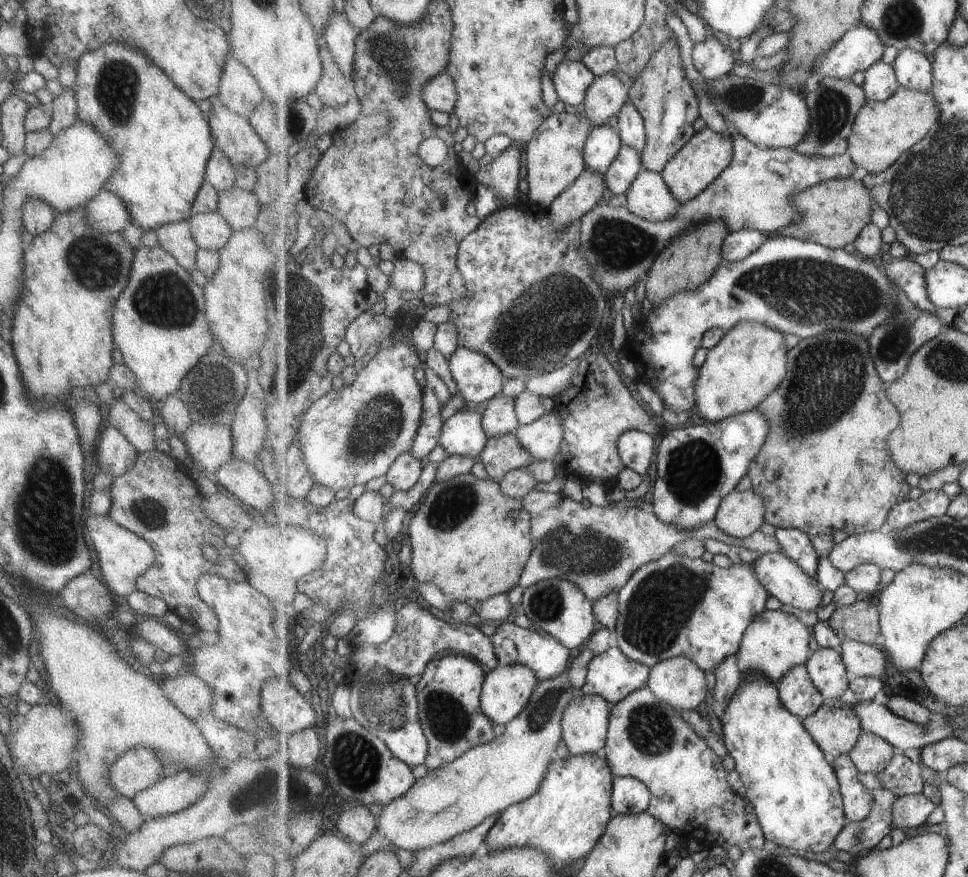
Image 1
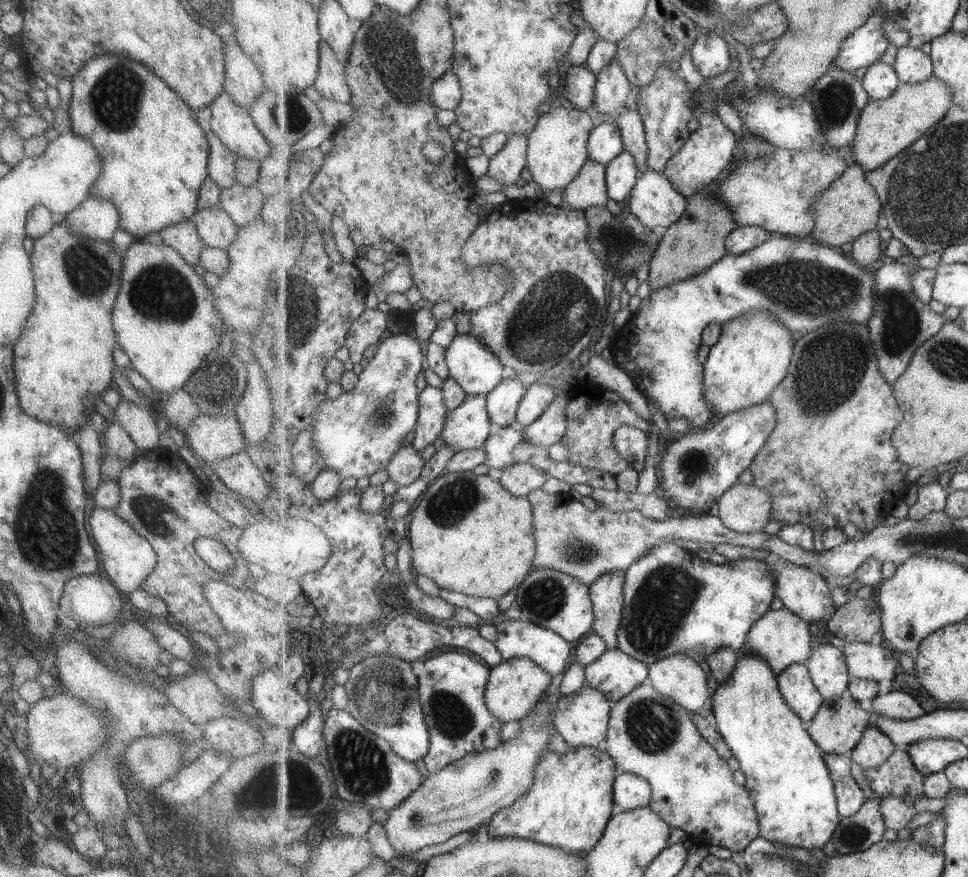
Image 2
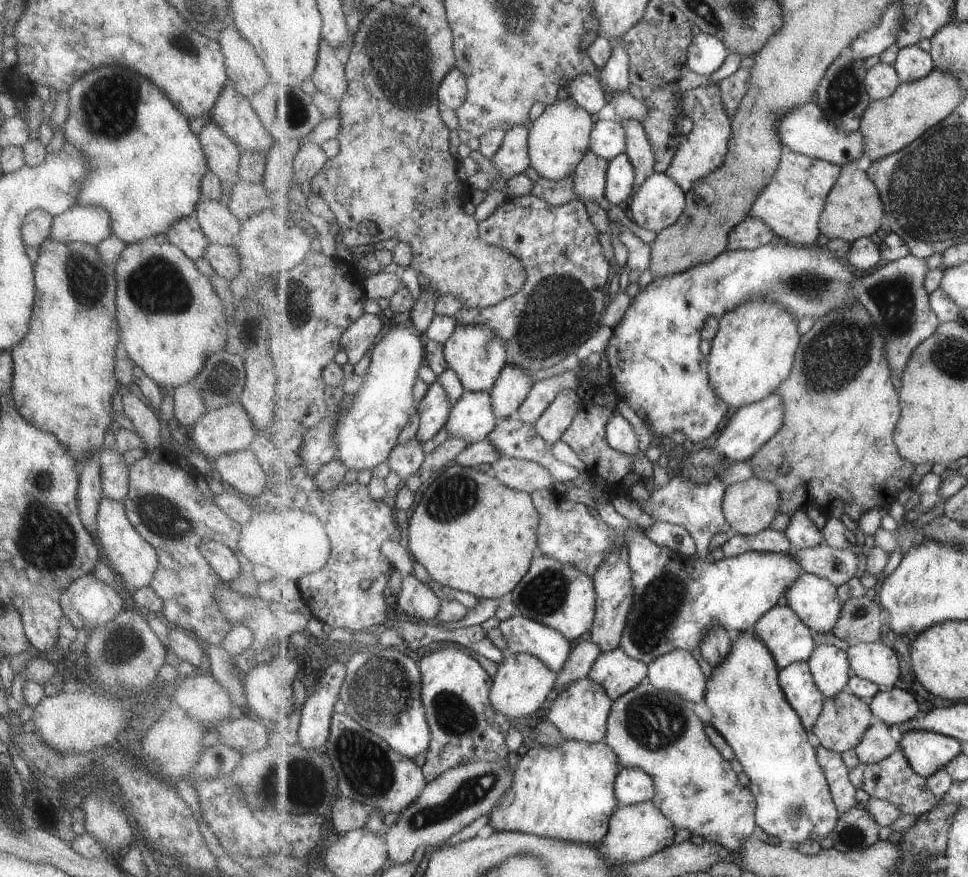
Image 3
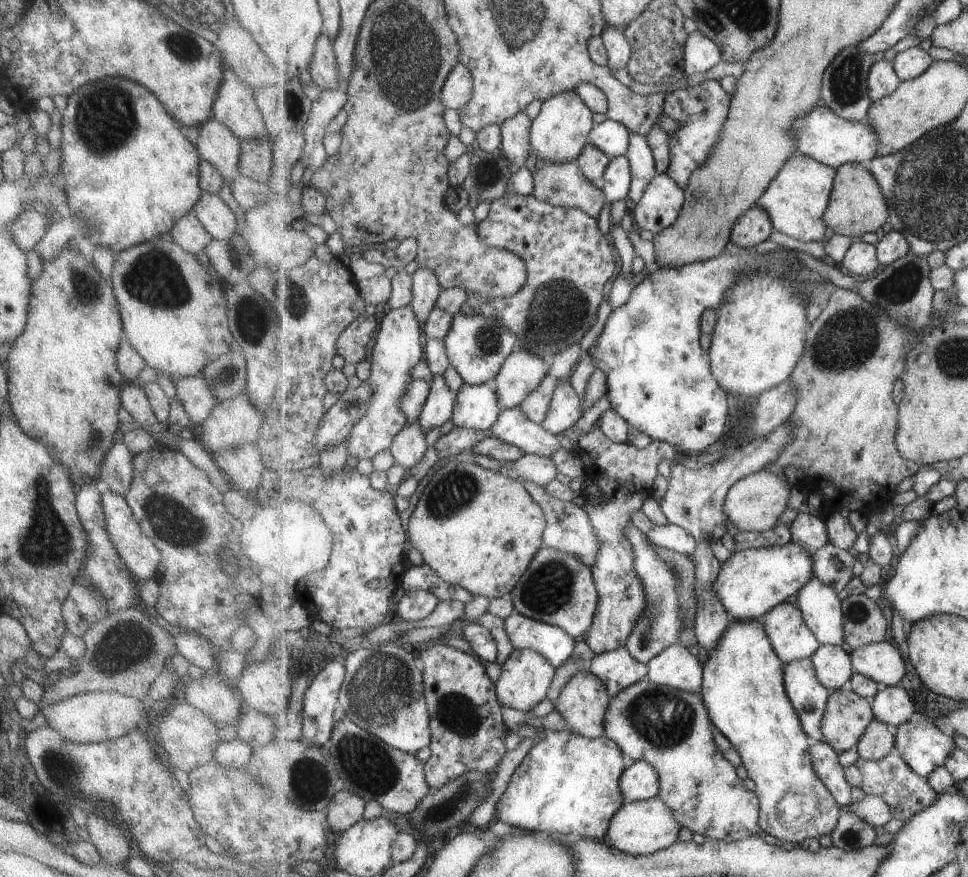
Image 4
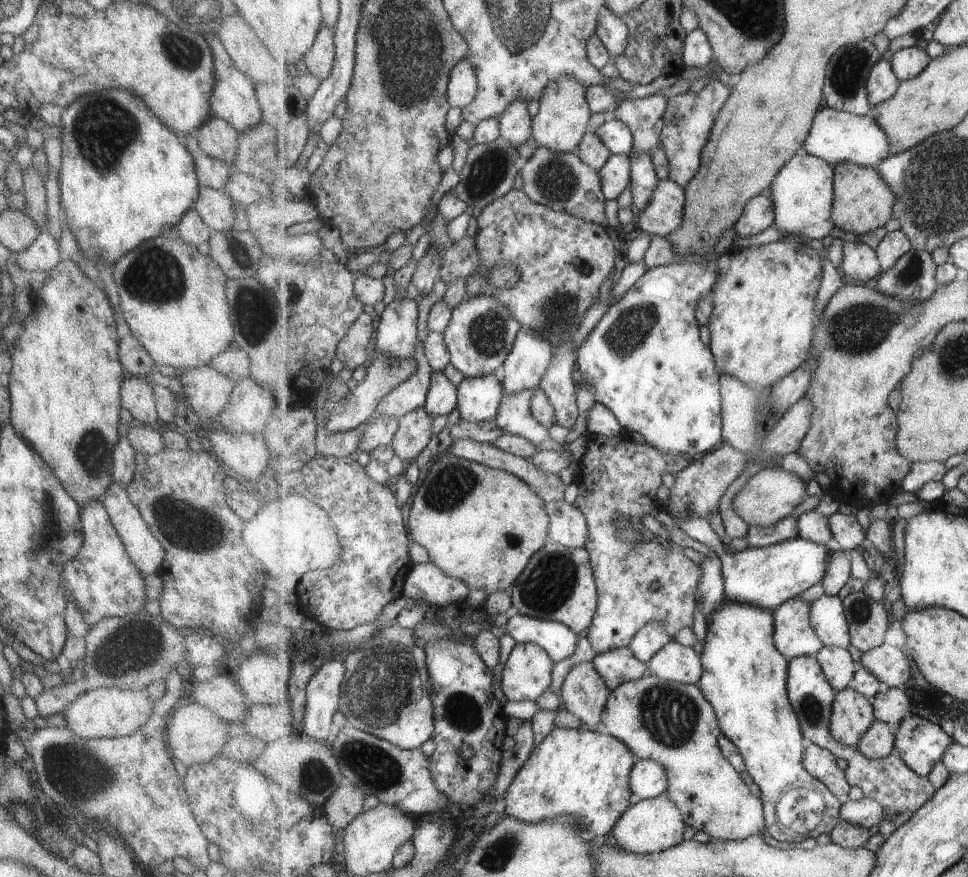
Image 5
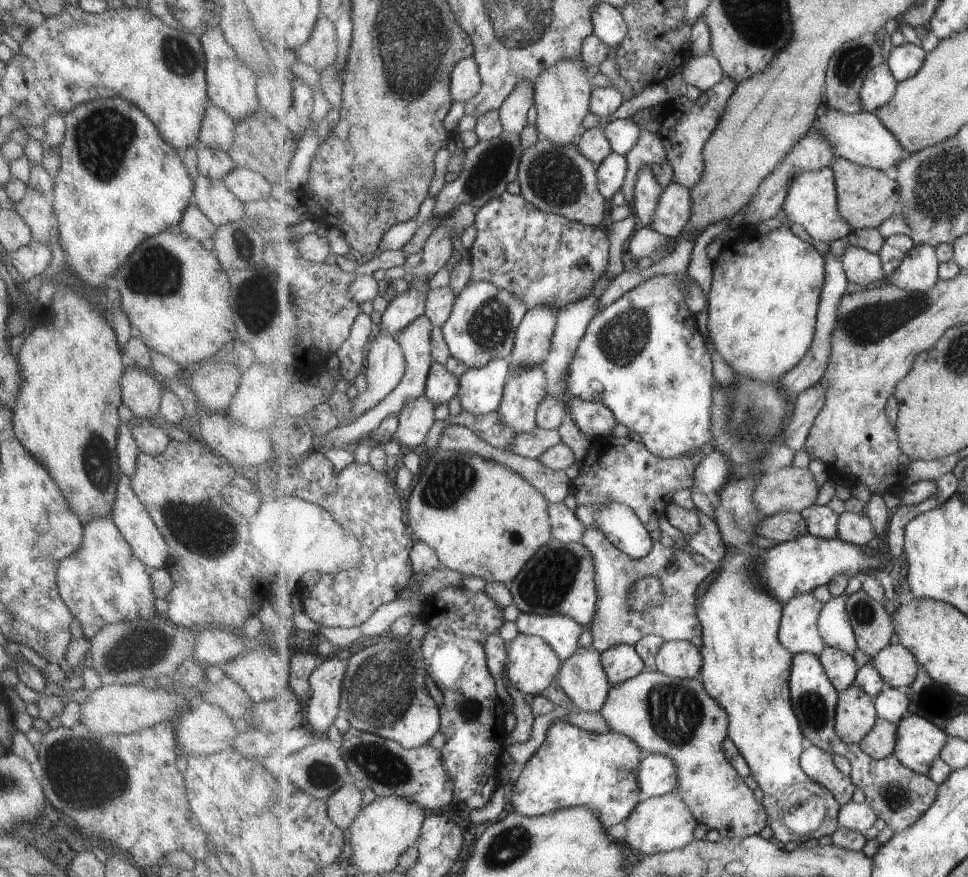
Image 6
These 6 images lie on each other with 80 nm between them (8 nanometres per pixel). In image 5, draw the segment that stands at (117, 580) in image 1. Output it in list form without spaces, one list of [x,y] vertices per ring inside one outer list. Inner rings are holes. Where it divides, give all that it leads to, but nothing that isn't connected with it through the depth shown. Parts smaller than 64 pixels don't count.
[[[111,483],[99,502],[103,505],[112,528],[115,529],[117,536],[123,543],[128,559],[135,565],[135,568],[138,568],[143,576],[157,572],[164,557],[162,546],[147,528],[147,524],[141,518],[136,506],[127,498],[124,486],[119,483]]]

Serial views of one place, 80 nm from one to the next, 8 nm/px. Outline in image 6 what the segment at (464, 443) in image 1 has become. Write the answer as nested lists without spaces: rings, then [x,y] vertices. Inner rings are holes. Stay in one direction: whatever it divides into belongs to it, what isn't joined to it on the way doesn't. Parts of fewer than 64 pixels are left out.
[[[499,357],[485,366],[467,369],[460,376],[458,397],[461,408],[478,415],[497,411],[511,372],[509,358]]]

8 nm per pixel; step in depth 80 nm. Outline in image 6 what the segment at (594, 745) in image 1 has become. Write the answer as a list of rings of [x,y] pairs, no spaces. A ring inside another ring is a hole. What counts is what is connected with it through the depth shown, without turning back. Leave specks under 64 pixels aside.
[[[593,646],[579,649],[562,661],[557,682],[581,711],[601,712],[612,684],[602,665],[602,652]]]

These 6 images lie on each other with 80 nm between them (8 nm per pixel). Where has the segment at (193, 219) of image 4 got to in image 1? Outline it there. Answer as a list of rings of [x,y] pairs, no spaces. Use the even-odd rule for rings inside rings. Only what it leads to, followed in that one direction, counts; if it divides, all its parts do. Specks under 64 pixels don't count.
[[[185,221],[167,223],[153,230],[157,236],[157,244],[165,249],[187,271],[194,268],[198,246],[194,243]]]

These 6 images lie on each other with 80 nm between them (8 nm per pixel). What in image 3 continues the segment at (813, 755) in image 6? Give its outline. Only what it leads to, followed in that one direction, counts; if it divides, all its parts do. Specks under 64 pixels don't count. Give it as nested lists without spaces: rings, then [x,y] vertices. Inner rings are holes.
[[[819,744],[817,754],[839,812],[846,813],[859,806],[861,802],[857,801],[857,794],[860,790],[852,783],[850,768],[843,762],[841,753]]]

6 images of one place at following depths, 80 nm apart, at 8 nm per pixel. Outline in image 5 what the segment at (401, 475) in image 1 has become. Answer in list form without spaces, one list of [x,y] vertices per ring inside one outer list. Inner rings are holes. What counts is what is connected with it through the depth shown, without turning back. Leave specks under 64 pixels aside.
[[[425,407],[418,408],[401,419],[398,433],[390,446],[404,464],[415,461],[427,448],[434,435],[431,428],[433,417]]]

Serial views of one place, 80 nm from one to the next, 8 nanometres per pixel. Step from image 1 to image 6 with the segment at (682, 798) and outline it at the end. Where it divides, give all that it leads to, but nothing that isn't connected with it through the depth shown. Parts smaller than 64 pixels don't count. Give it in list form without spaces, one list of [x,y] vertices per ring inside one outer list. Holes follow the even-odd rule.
[[[645,670],[621,684],[612,686],[610,696],[600,714],[613,731],[632,738],[643,750],[667,755],[678,764],[680,785],[675,794],[684,798],[698,823],[717,830],[723,837],[733,838],[758,835],[769,825],[766,807],[763,803],[757,802],[753,789],[745,784],[742,775],[726,757],[724,743],[729,737],[730,714],[727,714],[727,709],[711,696],[701,678],[683,680],[657,670]]]

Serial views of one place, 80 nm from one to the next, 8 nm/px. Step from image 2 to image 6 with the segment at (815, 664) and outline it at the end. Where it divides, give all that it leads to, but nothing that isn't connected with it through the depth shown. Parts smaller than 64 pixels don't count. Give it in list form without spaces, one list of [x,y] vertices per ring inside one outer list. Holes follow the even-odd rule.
[[[827,647],[819,656],[823,666],[826,666],[831,682],[839,691],[853,686],[859,672],[859,666],[853,656],[833,647]]]

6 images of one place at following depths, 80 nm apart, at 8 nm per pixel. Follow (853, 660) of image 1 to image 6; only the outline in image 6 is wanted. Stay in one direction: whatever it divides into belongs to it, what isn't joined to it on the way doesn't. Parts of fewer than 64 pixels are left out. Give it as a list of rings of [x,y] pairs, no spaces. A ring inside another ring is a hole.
[[[900,642],[878,652],[871,662],[883,675],[887,686],[900,689],[909,688],[923,669],[918,658]]]

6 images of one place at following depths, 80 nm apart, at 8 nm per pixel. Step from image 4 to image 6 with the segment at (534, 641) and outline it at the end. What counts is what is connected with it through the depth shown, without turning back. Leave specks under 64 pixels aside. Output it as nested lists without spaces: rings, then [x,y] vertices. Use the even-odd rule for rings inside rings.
[[[522,613],[515,622],[520,634],[544,638],[559,653],[563,661],[580,649],[579,638],[586,629],[571,615]]]

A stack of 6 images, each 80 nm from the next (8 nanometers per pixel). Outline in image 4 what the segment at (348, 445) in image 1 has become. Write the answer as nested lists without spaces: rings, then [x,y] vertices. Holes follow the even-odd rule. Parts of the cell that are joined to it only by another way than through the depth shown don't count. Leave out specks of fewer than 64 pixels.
[[[410,304],[390,309],[387,314],[383,315],[376,343],[371,350],[371,373],[368,380],[372,384],[372,399],[368,413],[353,427],[348,436],[350,456],[357,460],[375,458],[379,452],[390,448],[395,436],[408,423],[407,415],[398,402],[414,379],[412,377],[414,366],[424,358],[424,338],[423,326]]]

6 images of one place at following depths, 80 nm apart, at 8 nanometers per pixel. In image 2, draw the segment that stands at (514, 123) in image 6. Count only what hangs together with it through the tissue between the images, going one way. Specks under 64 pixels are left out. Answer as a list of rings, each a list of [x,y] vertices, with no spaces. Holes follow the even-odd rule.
[[[511,135],[506,145],[490,158],[487,175],[499,179],[502,183],[515,185],[521,178],[521,172],[528,167],[528,136]]]

